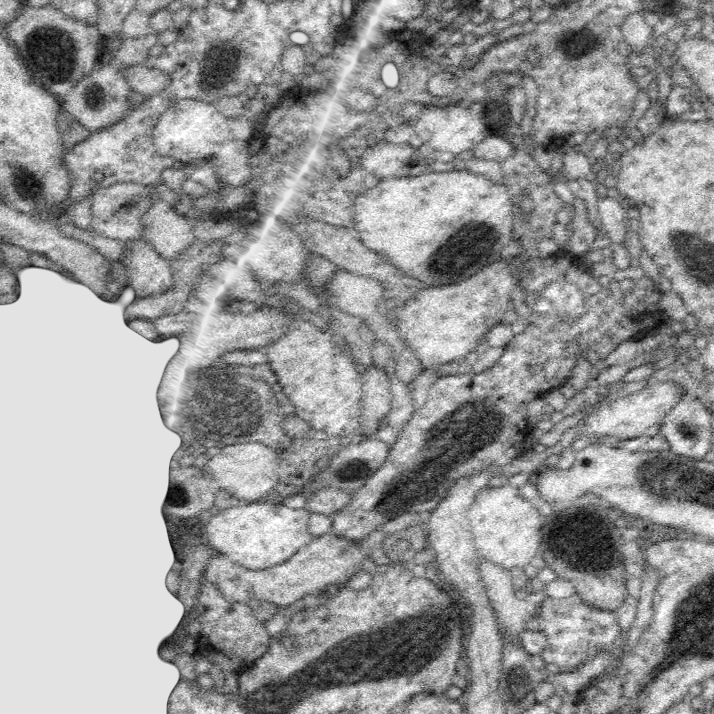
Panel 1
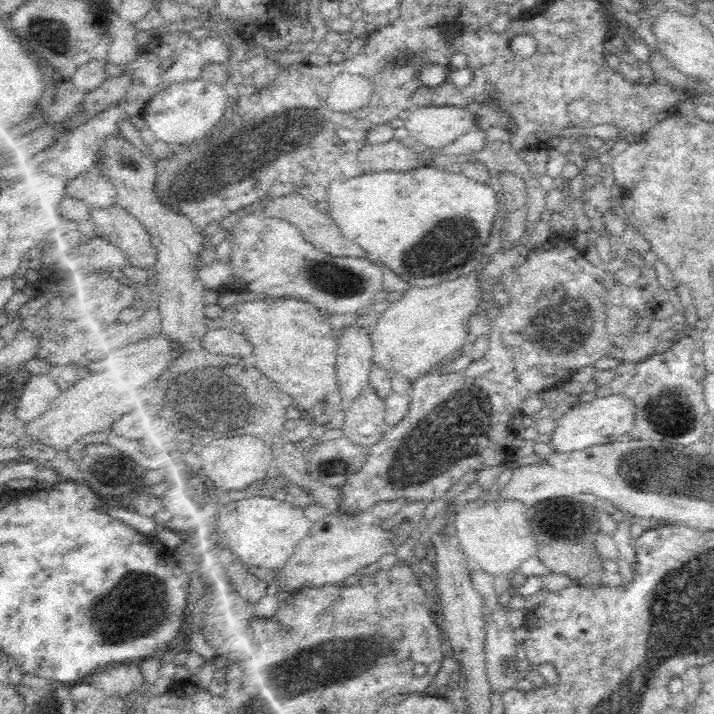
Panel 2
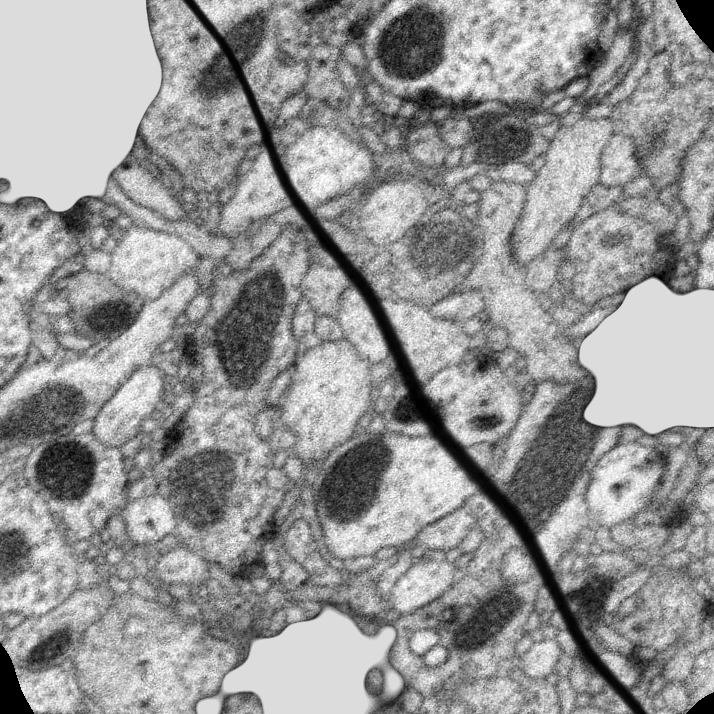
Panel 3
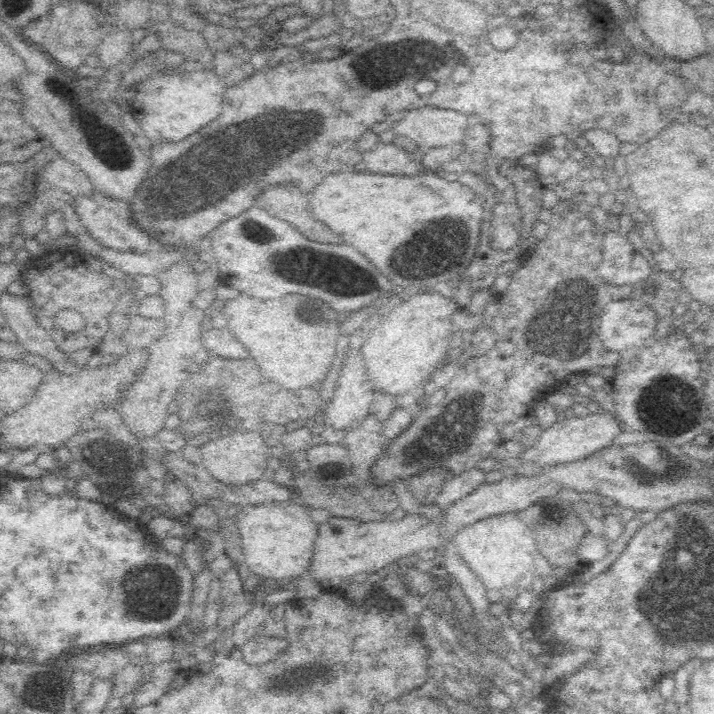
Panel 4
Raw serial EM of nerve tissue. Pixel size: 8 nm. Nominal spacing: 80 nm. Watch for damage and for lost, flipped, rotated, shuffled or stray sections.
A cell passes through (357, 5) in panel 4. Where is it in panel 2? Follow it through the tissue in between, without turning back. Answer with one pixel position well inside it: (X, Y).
(378, 0)

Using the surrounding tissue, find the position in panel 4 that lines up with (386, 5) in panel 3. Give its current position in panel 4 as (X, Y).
(142, 642)

